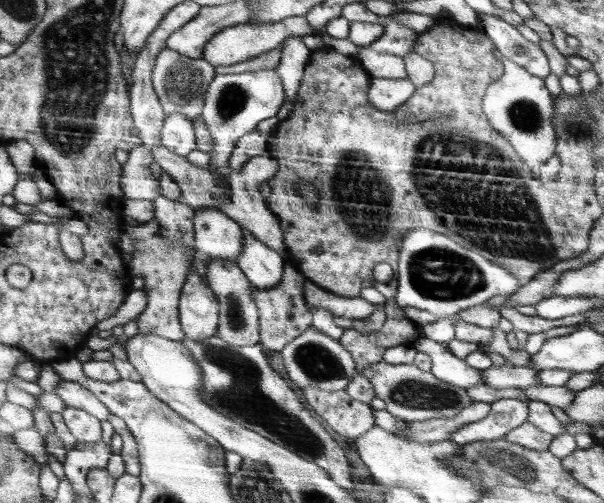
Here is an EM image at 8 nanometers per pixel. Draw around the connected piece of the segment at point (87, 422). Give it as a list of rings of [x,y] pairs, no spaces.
[[[69,406],[62,414],[72,433],[81,443],[99,443],[103,441],[103,425],[101,419],[79,409],[79,407]]]

